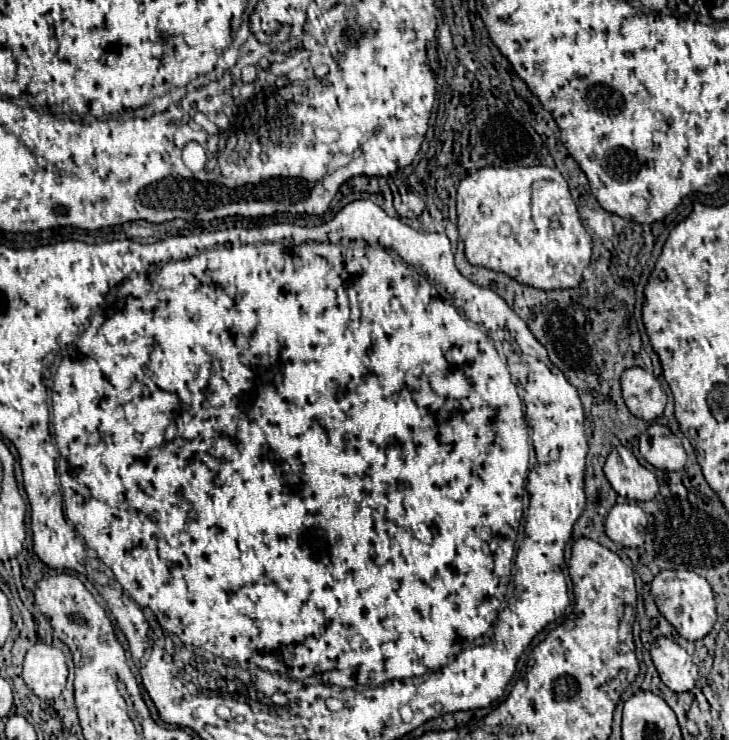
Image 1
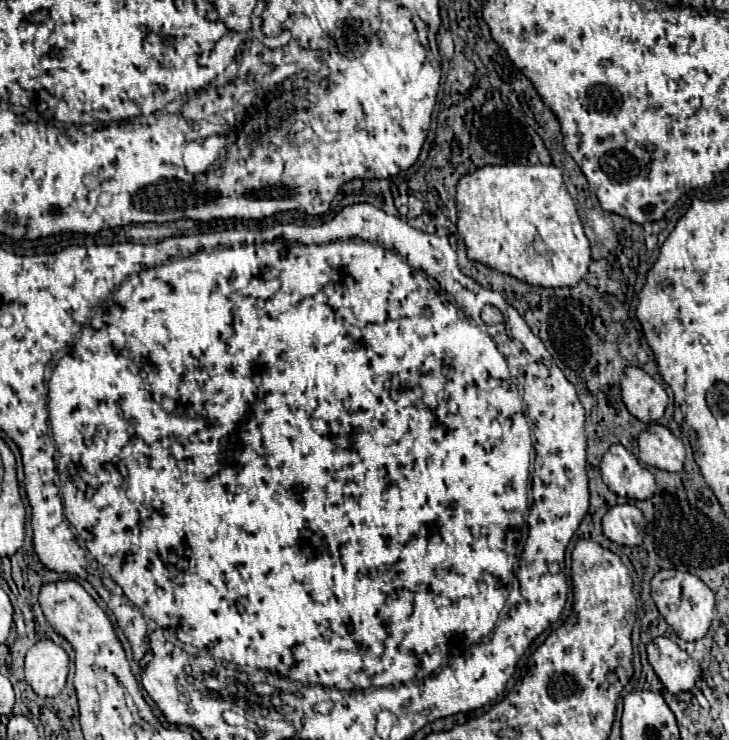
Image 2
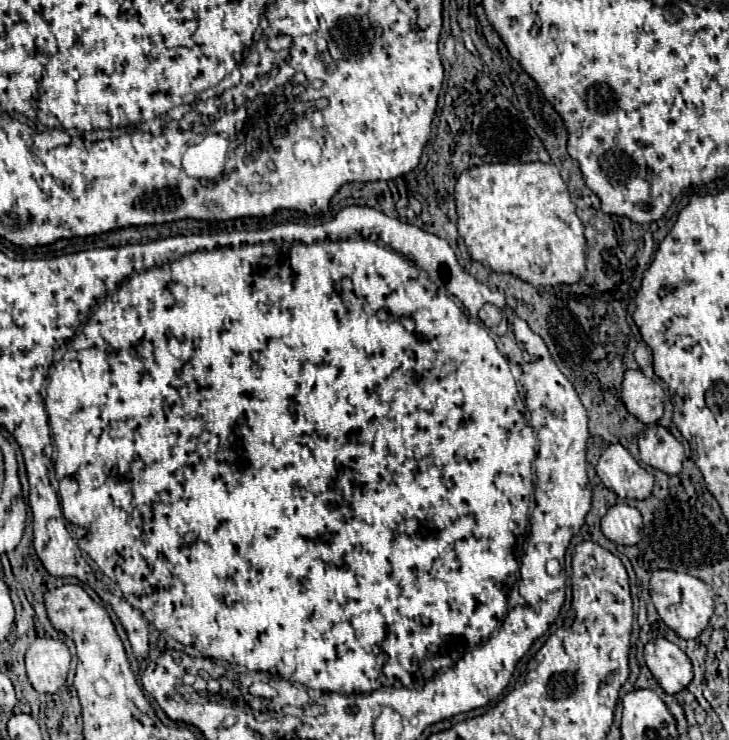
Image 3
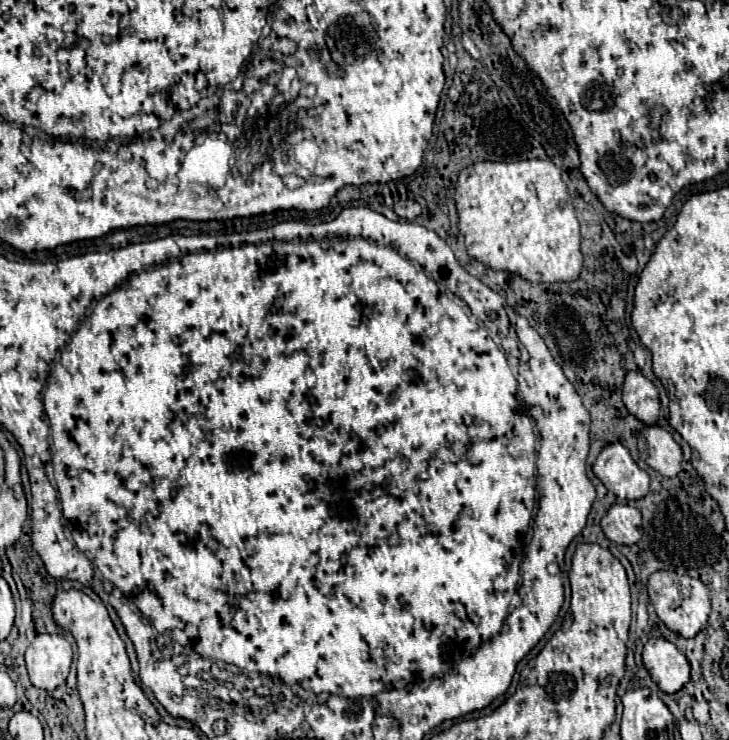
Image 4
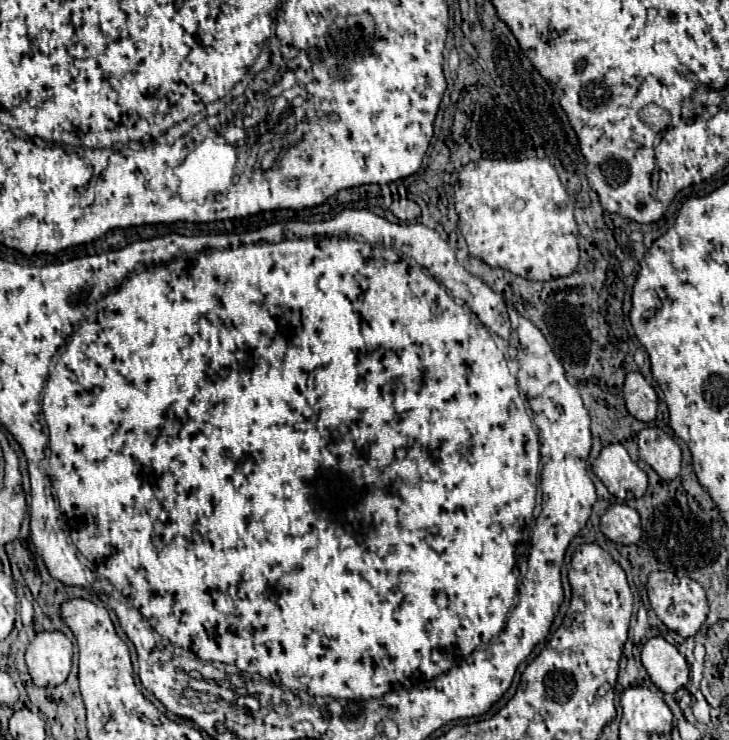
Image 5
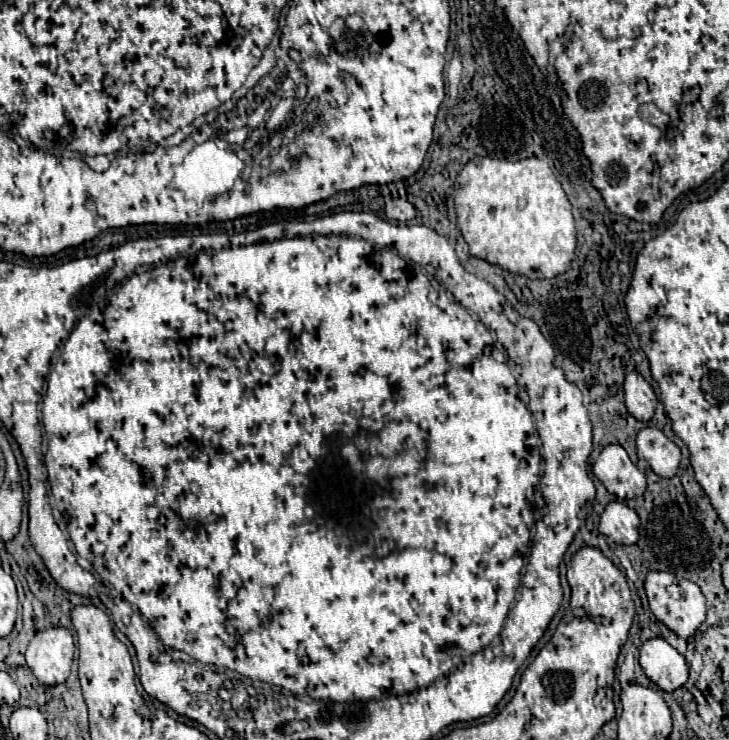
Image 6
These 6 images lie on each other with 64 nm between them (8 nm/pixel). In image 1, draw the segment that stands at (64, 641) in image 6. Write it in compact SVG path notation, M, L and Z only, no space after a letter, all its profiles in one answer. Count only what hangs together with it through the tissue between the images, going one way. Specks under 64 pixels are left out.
M44 642L34 644L24 658L22 678L38 698L42 700L58 698L68 678L64 652Z

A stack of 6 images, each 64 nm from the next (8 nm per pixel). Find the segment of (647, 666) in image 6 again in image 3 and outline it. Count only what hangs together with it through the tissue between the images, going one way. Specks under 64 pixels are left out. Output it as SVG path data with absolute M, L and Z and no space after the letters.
M656 638L644 646L644 660L666 694L684 690L692 680L692 662L666 638Z

